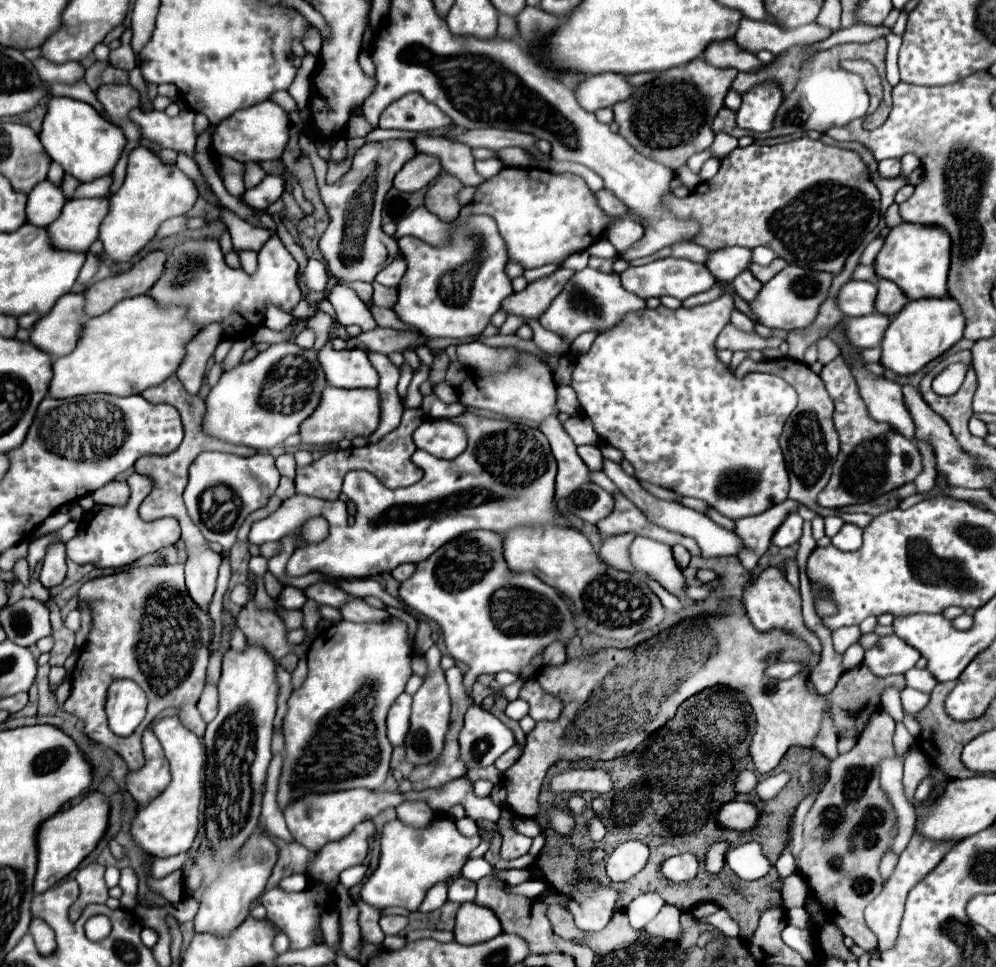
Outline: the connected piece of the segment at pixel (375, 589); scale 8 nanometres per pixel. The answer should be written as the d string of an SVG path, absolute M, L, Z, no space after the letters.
M338 580L342 590L344 592L350 592L358 598L368 598L368 596L374 596L374 598L380 598L386 606L394 606L394 608L404 608L400 604L398 598L392 598L378 582L374 580Z

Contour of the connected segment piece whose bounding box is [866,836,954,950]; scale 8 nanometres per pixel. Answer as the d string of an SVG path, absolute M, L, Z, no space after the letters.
M912 836L908 848L902 852L894 874L890 876L890 880L884 884L884 890L880 892L880 896L876 896L868 908L866 908L866 924L872 928L872 932L878 936L878 950L886 950L894 946L894 940L898 936L898 924L902 920L902 912L904 912L904 900L906 894L910 892L910 888L914 884L918 884L918 880L922 880L930 870L934 870L938 866L938 862L942 860L942 856L954 846L954 842L932 842L932 840L924 840L920 836Z

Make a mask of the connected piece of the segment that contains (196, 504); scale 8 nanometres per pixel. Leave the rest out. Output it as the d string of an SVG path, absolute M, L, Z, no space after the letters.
M202 452L190 466L190 482L184 490L184 502L192 522L204 536L236 536L240 524L254 510L268 504L278 488L280 474L270 454L254 454L250 458Z

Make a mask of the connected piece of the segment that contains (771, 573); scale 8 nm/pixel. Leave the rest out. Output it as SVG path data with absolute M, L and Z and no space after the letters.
M766 568L750 586L746 586L746 590L744 590L744 606L746 606L746 614L748 614L750 622L752 622L752 626L758 628L758 632L770 632L774 628L786 630L792 636L796 636L798 640L804 640L814 654L820 654L820 650L822 650L820 640L802 622L800 592L796 592L786 582L786 578L782 576L782 572L778 568Z

